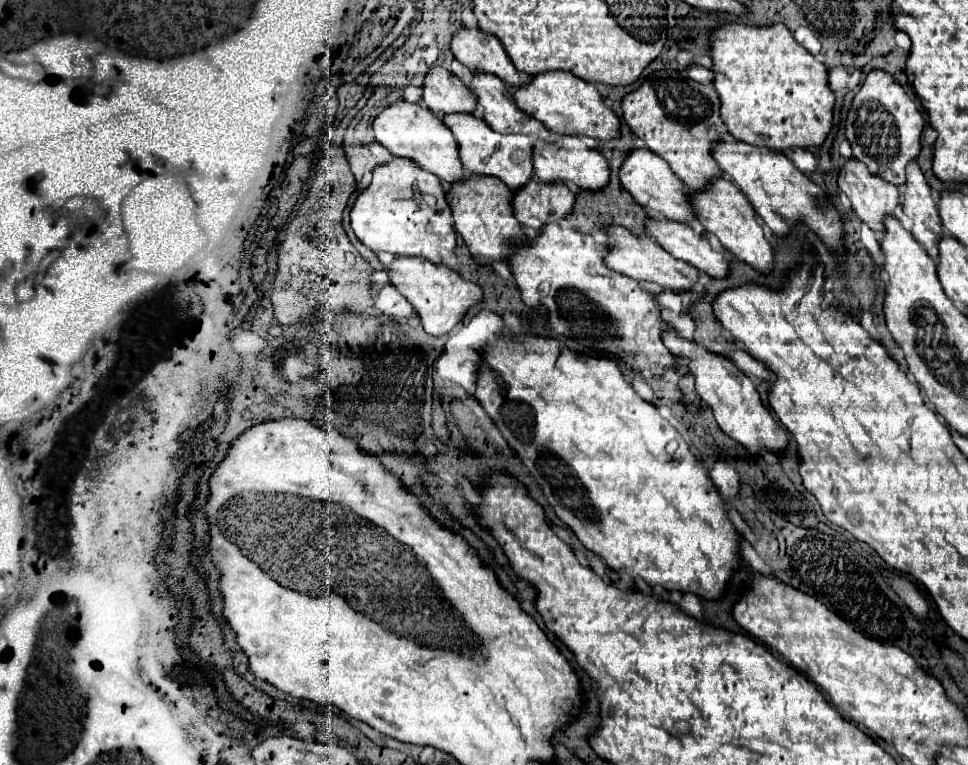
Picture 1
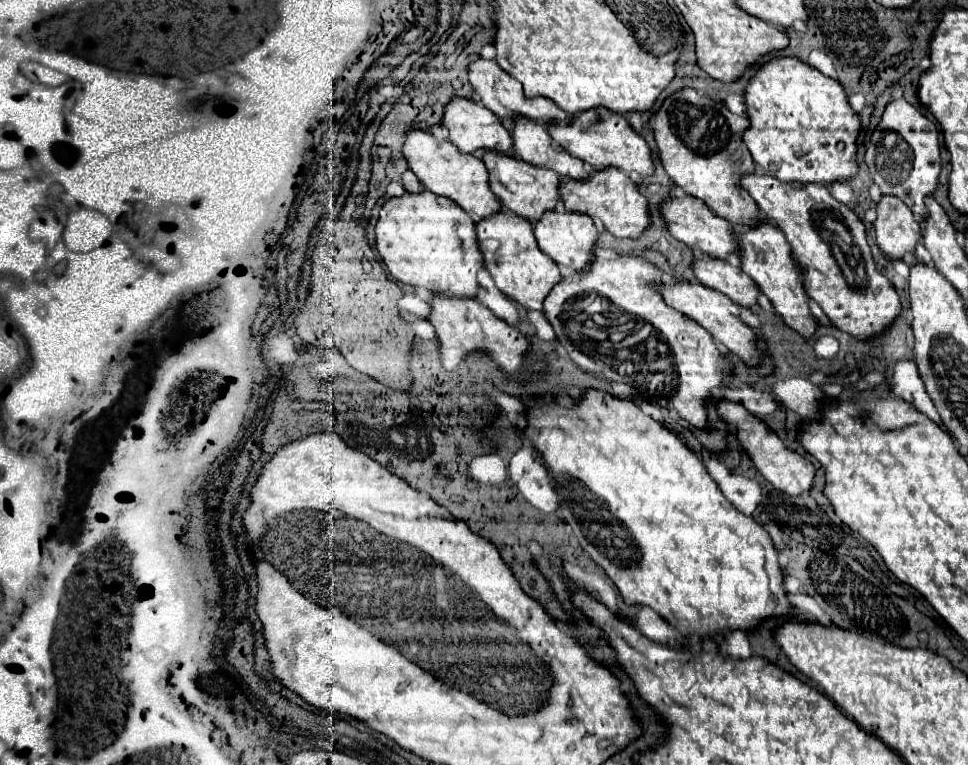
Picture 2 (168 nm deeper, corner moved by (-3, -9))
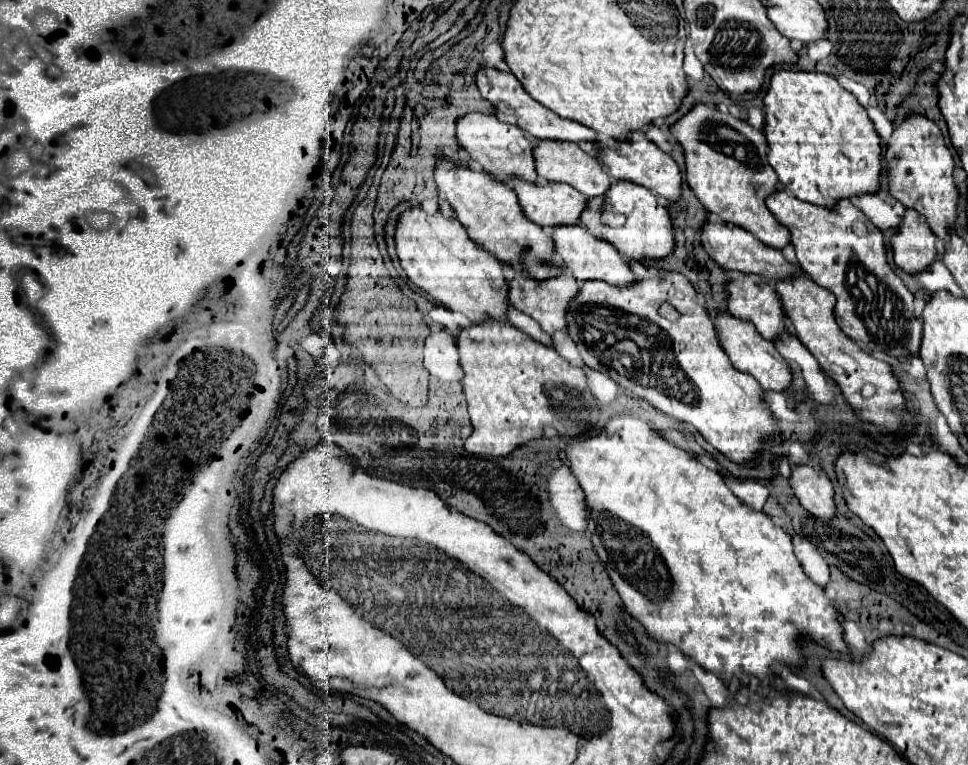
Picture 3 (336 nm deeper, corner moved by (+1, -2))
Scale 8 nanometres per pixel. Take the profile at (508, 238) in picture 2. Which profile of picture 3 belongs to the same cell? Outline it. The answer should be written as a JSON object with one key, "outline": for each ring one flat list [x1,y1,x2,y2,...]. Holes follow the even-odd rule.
{"outline":[[563,269,563,273,559,277,551,277,549,281,535,281,531,279,527,273,519,273,519,279,511,279,509,281,509,299,513,303,513,307,517,307,519,311,531,315,545,333,553,333,555,329,565,331,565,313,567,313,567,305,571,303,571,299,575,297,575,293,579,291,577,287,577,279]]}

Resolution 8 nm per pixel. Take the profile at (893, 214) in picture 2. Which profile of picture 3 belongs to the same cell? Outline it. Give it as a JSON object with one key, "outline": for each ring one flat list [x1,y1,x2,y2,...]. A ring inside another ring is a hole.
{"outline":[[905,209,899,227,891,235,891,249,895,265,907,273,927,269,937,259,935,235,915,209]]}

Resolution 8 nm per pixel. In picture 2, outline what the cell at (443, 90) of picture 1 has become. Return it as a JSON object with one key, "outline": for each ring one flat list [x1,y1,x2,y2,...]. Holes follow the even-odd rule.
{"outline":[[455,98,451,104,447,104,445,106,445,114,443,114,443,126,449,130,451,142,463,154,473,154,477,150,495,150,495,152,503,152,503,154,515,156,511,132,505,128,505,124,495,114,491,114,487,108,483,108,481,104,477,104,473,100]]}

